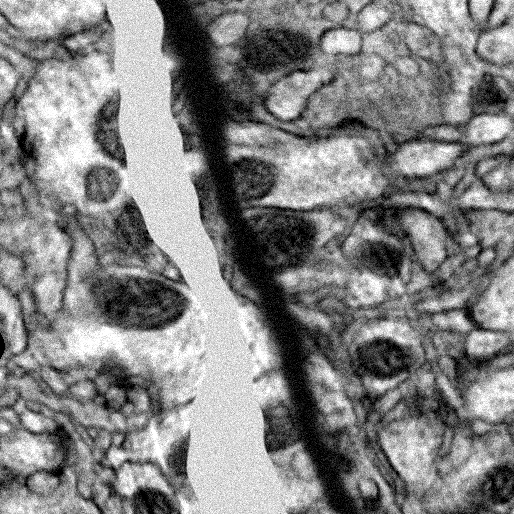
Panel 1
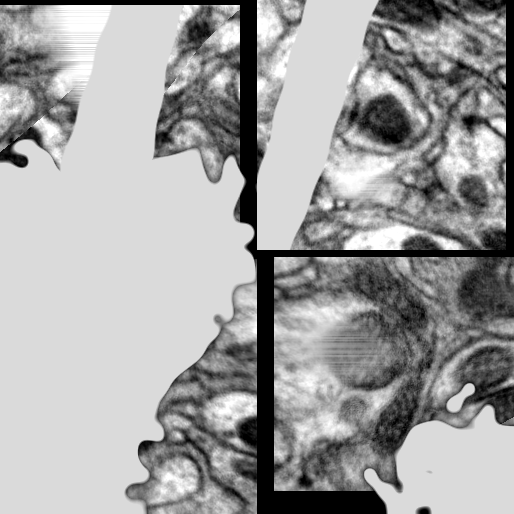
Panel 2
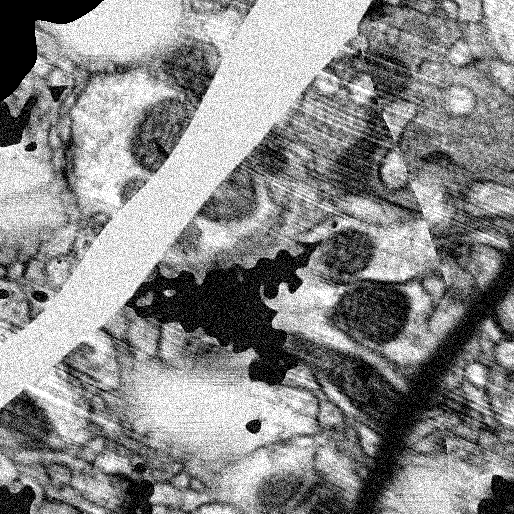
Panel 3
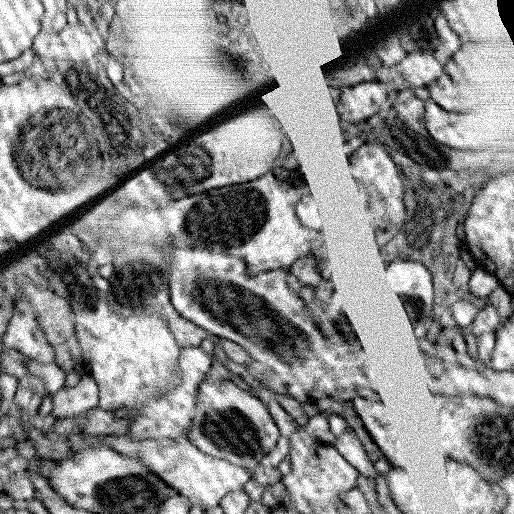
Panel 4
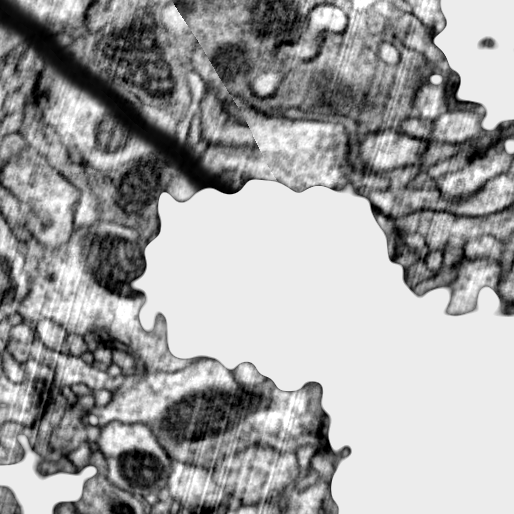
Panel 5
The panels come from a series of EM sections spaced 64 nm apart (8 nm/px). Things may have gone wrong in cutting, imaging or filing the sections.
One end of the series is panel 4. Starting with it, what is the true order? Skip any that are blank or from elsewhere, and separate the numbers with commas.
4, 2, 3, 1, 5

